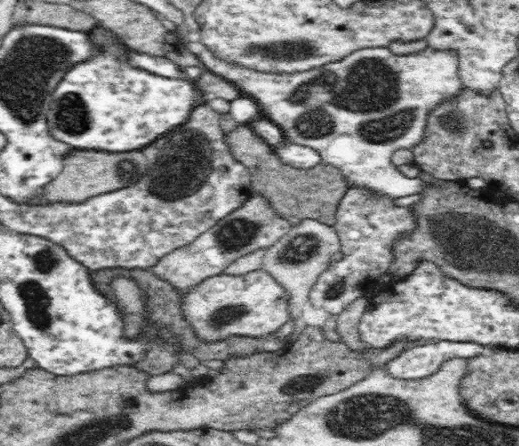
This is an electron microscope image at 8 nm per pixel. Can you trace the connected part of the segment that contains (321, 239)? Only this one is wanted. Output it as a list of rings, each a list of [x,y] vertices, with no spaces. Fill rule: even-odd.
[[[303,219],[295,225],[287,235],[283,235],[273,247],[267,249],[263,255],[263,271],[269,273],[285,291],[289,291],[291,299],[291,313],[289,321],[301,321],[301,313],[305,303],[309,301],[309,293],[319,281],[319,277],[333,265],[331,257],[341,251],[341,239],[333,225],[321,223],[317,219]]]

